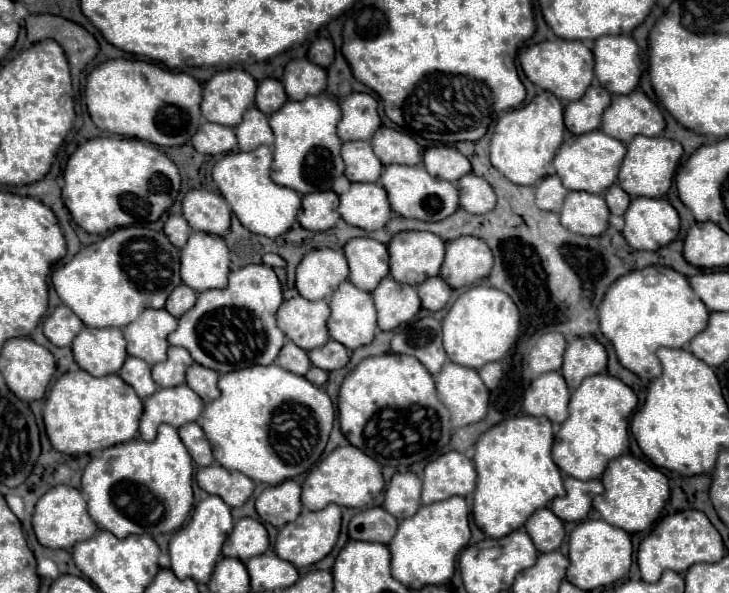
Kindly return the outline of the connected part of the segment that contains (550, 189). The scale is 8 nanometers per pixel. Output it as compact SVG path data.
M549 175L541 179L537 185L537 207L559 213L563 207L565 195L567 195L567 189L563 187L561 179L557 175Z

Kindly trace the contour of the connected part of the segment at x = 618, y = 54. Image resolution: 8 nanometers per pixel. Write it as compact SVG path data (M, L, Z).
M605 35L595 41L595 77L607 91L629 95L641 77L639 47L629 35Z

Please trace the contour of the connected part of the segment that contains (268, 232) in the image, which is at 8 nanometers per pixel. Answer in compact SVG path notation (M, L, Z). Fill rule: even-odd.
M267 145L247 153L245 151L227 153L221 161L215 163L211 173L221 195L225 197L241 225L247 227L251 233L275 239L295 223L301 195L297 191L291 191L289 187L279 187L275 181L271 181L269 175L271 175L271 149Z

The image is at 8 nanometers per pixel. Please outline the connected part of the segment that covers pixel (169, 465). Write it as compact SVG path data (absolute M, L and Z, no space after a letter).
M159 425L157 439L151 443L143 439L133 439L97 451L83 471L81 493L87 499L87 511L91 519L103 529L111 531L115 537L127 537L131 533L139 535L171 533L187 521L193 509L193 461L187 449L183 447L177 429L171 425Z

